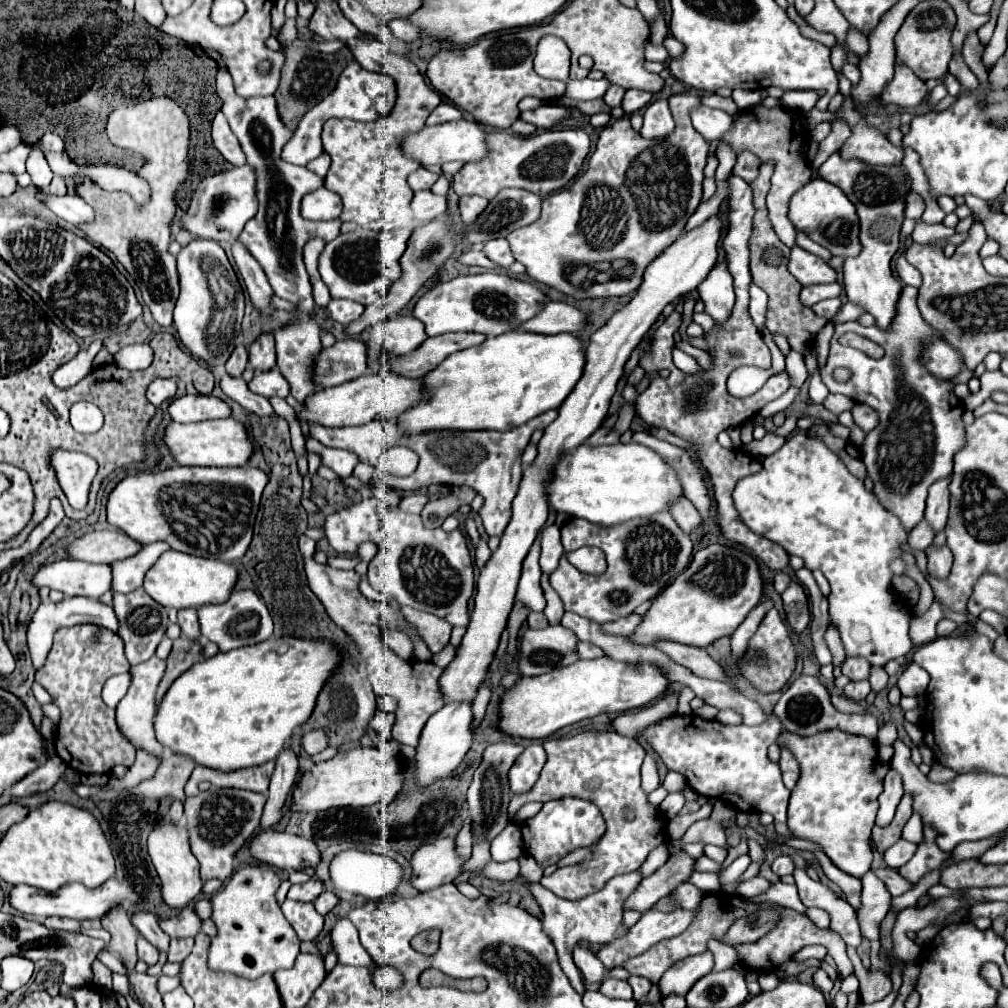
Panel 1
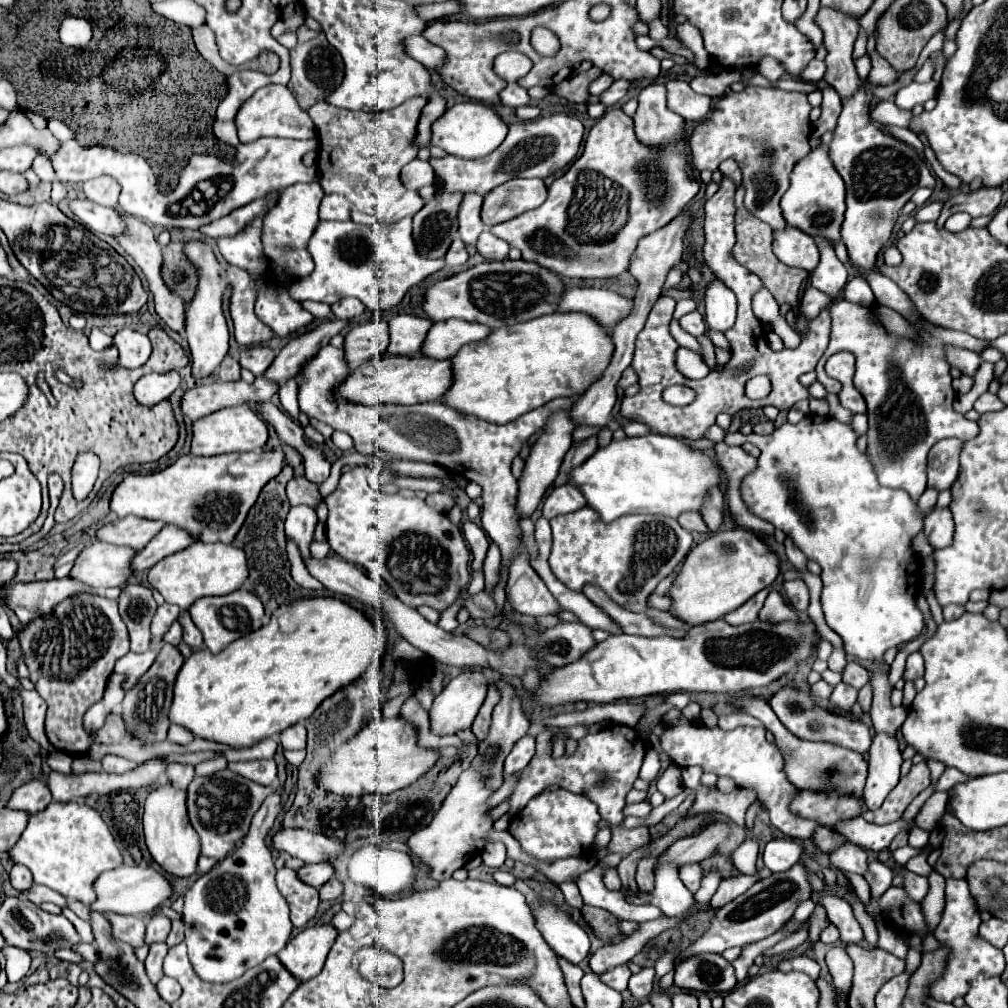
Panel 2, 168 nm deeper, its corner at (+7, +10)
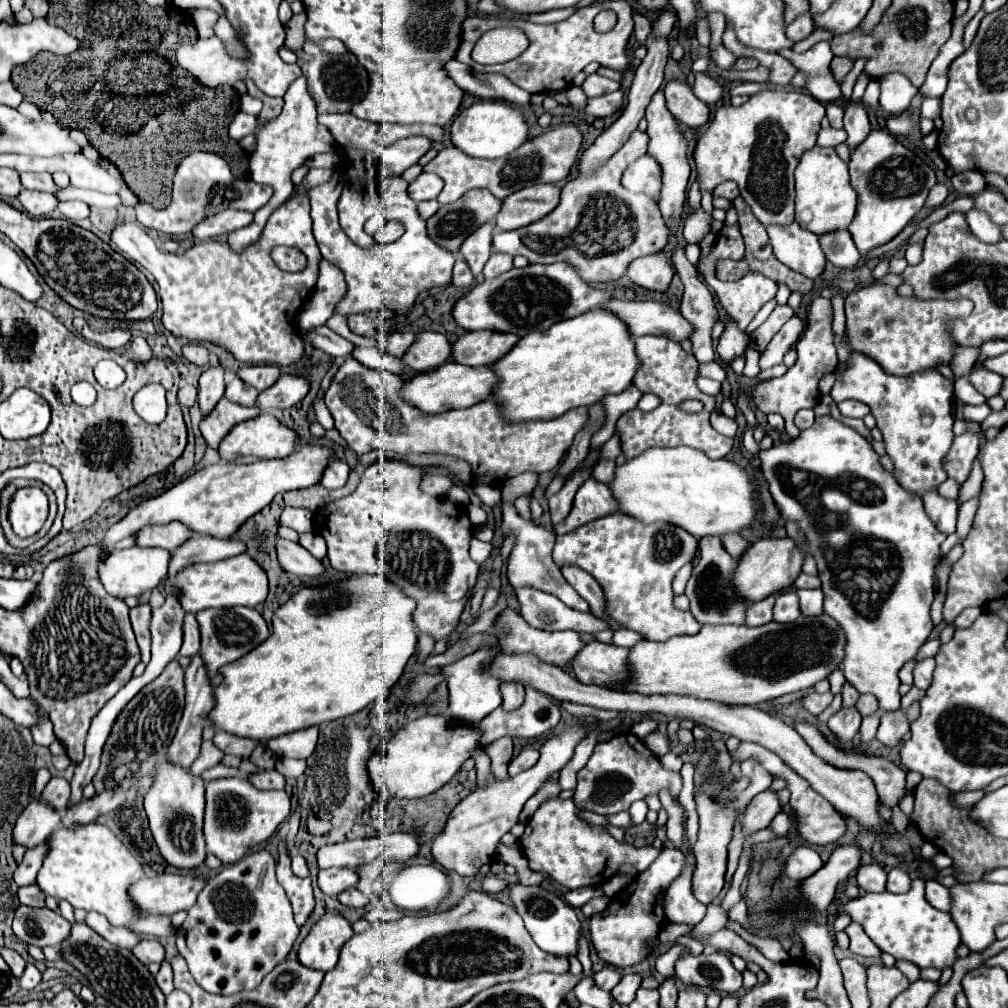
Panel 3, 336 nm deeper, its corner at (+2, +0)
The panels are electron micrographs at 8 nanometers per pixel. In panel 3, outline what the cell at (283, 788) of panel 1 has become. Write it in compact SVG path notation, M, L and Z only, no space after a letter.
M261 849L245 855L239 863L223 867L207 881L195 905L187 911L185 923L177 931L177 949L185 957L199 987L215 995L233 995L255 989L263 977L289 955L297 935L299 927L293 921L291 903L275 879L275 859L267 849Z

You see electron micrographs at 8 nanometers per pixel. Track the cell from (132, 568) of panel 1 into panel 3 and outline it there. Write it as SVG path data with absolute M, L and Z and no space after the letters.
M193 535L187 543L181 543L171 553L169 575L175 575L187 565L201 563L201 561L219 561L245 551L245 545L235 539L215 539L209 535Z

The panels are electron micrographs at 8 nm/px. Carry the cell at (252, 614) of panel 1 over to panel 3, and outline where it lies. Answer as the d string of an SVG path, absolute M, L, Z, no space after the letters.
M225 607L225 609L203 609L197 613L199 629L201 629L201 657L207 663L209 677L215 679L219 667L237 661L259 643L269 637L269 627L259 611L251 607Z

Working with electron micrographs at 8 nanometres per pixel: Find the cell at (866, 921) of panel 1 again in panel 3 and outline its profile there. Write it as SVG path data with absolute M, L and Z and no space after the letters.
M895 867L887 873L887 891L889 893L907 893L909 885L911 885L911 877L903 869Z

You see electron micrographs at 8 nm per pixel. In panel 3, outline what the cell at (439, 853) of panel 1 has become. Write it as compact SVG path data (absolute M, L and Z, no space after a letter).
M571 727L565 733L553 735L545 741L541 747L541 759L535 767L507 779L491 779L485 785L477 785L471 795L467 795L449 815L443 831L431 845L433 861L447 871L457 871L459 875L475 875L477 869L485 863L493 861L493 855L497 853L499 839L519 821L519 813L525 805L525 801L537 793L537 789L543 785L543 781L555 773L561 771L567 761L573 757L573 749L583 739L585 727Z

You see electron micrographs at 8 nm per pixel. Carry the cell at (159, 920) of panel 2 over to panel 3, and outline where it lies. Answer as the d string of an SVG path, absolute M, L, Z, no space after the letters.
M143 939L135 949L133 955L141 961L141 963L161 963L165 959L165 949L157 939Z

